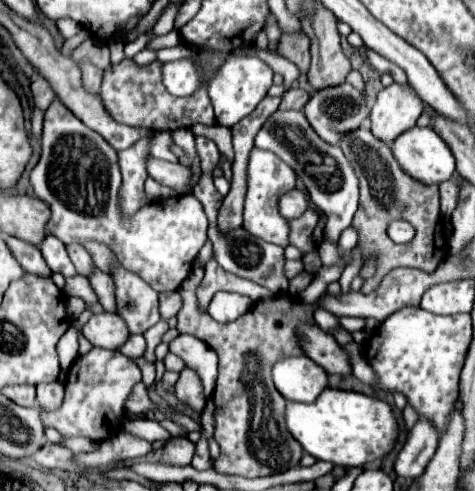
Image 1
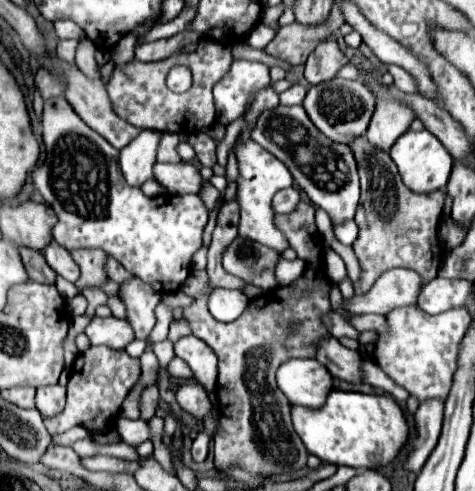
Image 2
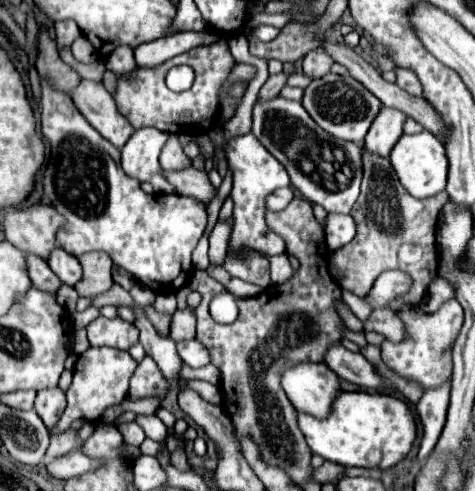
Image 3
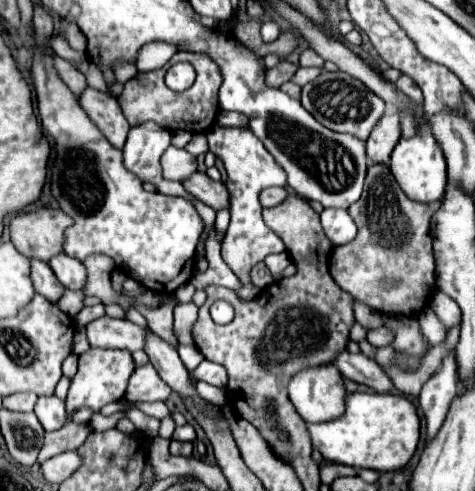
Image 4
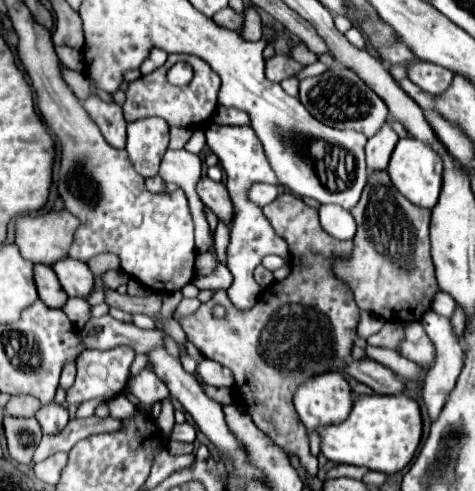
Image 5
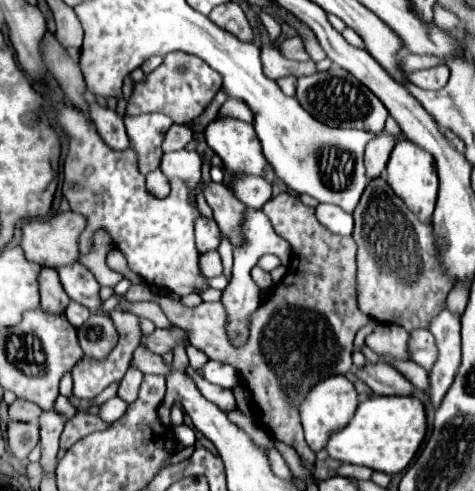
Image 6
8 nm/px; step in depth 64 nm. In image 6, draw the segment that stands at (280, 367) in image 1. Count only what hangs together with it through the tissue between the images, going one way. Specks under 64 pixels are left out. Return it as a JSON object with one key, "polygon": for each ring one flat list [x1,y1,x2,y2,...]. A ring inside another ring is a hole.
{"polygon":[[330,376,322,382,318,382,306,396,306,400,300,406,300,414,302,414,302,426,304,426,304,434,306,434,306,442,314,452,320,452,326,442,328,436,332,432,338,432,340,428,344,428,350,418,354,416,358,408,358,394,356,388,352,386,352,382,344,376]]}

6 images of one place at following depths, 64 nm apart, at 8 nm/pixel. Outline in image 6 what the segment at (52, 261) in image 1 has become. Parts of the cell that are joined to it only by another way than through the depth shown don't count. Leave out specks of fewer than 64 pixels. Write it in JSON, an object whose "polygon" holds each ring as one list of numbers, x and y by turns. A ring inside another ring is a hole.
{"polygon":[[74,262,74,264,58,268,58,274,60,274,60,282,62,282,66,294,74,302,86,306,90,310,90,314,104,314,100,310,100,306,102,306,102,300,98,294,100,284,96,282,96,278,90,270,86,270,80,262]]}

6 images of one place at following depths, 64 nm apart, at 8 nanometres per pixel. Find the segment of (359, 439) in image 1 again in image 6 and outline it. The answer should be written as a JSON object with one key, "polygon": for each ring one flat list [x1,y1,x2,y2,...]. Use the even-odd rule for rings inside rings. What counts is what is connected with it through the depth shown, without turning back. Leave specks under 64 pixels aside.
{"polygon":[[372,396,362,402,342,432,328,440,328,454,346,464,368,466,378,472,402,472,426,436,426,410,418,398,412,396]]}

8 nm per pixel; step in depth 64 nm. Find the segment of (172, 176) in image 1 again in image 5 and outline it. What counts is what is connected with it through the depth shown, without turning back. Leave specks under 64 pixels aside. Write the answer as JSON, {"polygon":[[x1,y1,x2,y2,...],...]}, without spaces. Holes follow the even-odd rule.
{"polygon":[[200,178,198,194,200,194,200,200,204,202,204,206,208,206,218,216,218,220,222,220,230,226,234,204,228,196,226,186,222,182,214,182,210,178]]}

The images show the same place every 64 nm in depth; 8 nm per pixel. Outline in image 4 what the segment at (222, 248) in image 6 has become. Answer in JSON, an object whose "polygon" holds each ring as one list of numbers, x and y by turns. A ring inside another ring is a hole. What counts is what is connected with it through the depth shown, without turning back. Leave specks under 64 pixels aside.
{"polygon":[[230,207,216,213,215,228,225,235,230,223]]}

